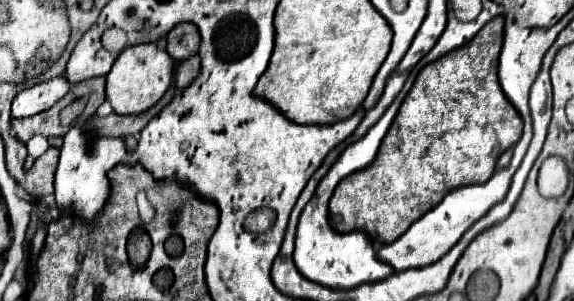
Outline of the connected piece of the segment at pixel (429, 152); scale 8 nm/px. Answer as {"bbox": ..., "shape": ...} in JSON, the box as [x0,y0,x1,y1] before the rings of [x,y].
{"bbox":[330,16,522,244],"shape":[[[498,16],[466,46],[422,68],[376,160],[336,186],[330,198],[330,212],[342,216],[336,232],[364,230],[376,244],[392,244],[448,192],[490,180],[500,154],[522,136],[520,116],[498,84],[502,28],[504,18]]]}

